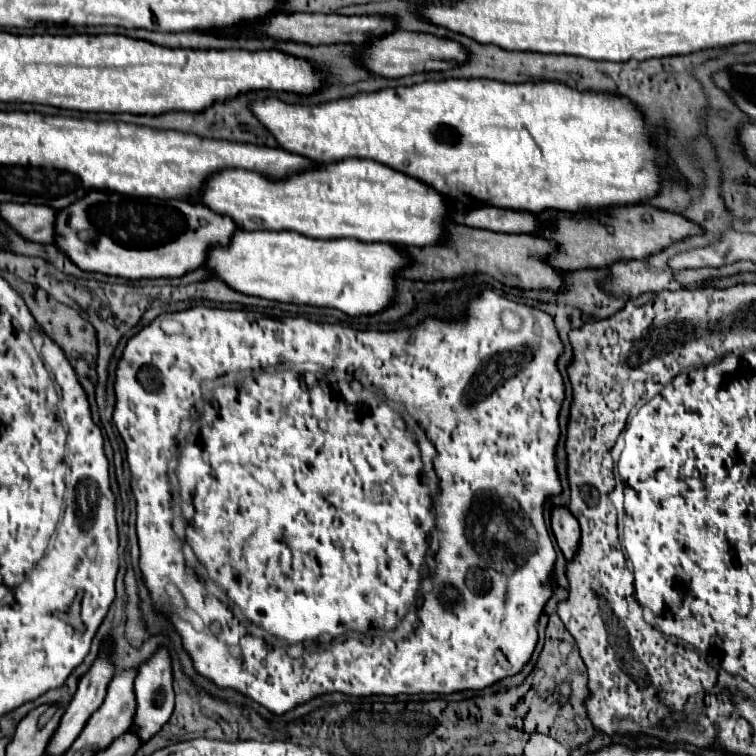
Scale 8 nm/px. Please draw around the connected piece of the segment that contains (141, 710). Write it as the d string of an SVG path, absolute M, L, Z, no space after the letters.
M160 648L138 672L136 682L134 682L134 694L136 694L136 714L132 718L132 732L142 742L148 742L152 734L156 734L170 718L174 710L174 690L172 690L172 666L170 666L170 656L164 648Z

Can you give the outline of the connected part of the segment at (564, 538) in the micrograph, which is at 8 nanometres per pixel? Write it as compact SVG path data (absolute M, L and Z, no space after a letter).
M554 508L552 510L552 532L556 536L556 542L558 542L564 558L572 560L580 546L578 520L566 508Z

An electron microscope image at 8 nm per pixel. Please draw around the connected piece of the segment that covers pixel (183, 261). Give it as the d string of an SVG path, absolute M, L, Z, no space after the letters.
M92 190L84 198L72 202L72 206L66 206L56 214L54 244L70 258L72 264L76 264L80 270L86 272L122 276L130 280L174 278L204 266L208 246L226 244L232 236L232 230L236 230L236 226L228 216L218 216L202 204L192 204L184 200L136 198L136 196Z

